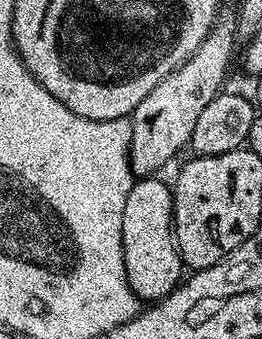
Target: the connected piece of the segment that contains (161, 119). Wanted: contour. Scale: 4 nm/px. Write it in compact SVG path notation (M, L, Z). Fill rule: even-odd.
M218 17L217 23L211 28L203 44L199 44L197 51L190 58L184 59L167 77L159 80L159 84L155 84L155 88L151 88L151 92L147 92L147 96L143 96L143 100L139 100L139 104L133 109L129 166L134 175L156 175L161 172L157 170L163 169L181 149L184 151L191 140L191 132L195 132L195 123L199 120L203 108L207 108L207 104L211 104L211 100L215 100L217 95L222 93L224 86L221 85L229 74L229 61L233 58L233 45L238 45L239 42L236 21L232 17L225 17Z

